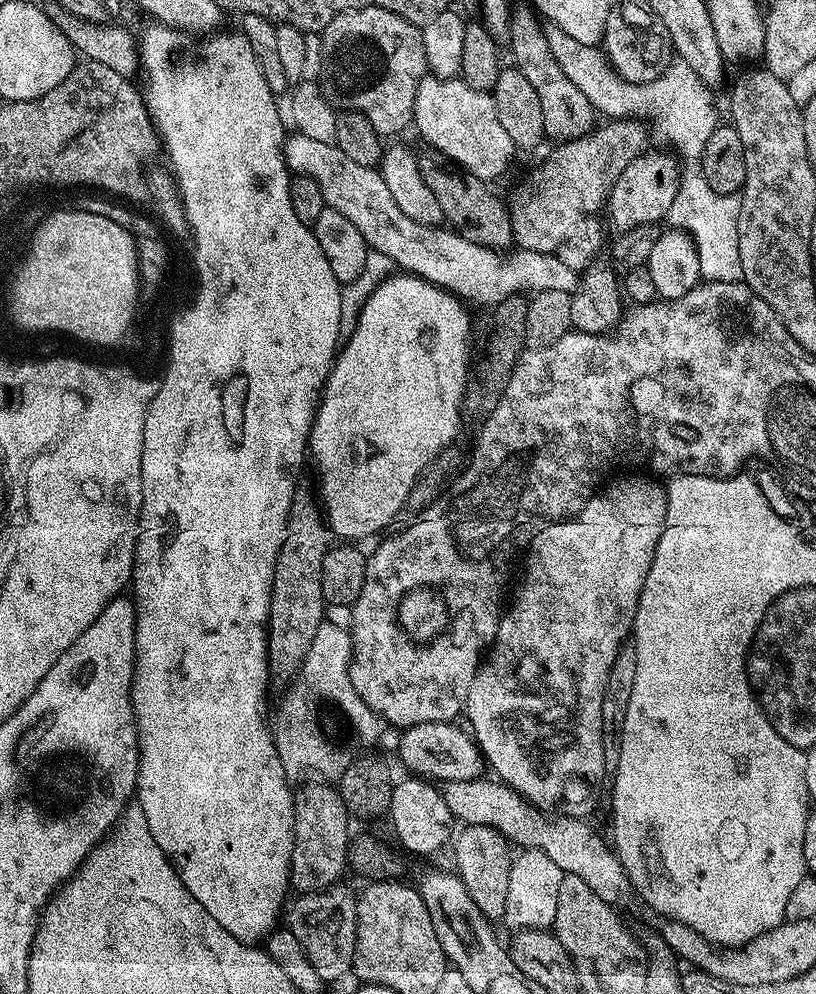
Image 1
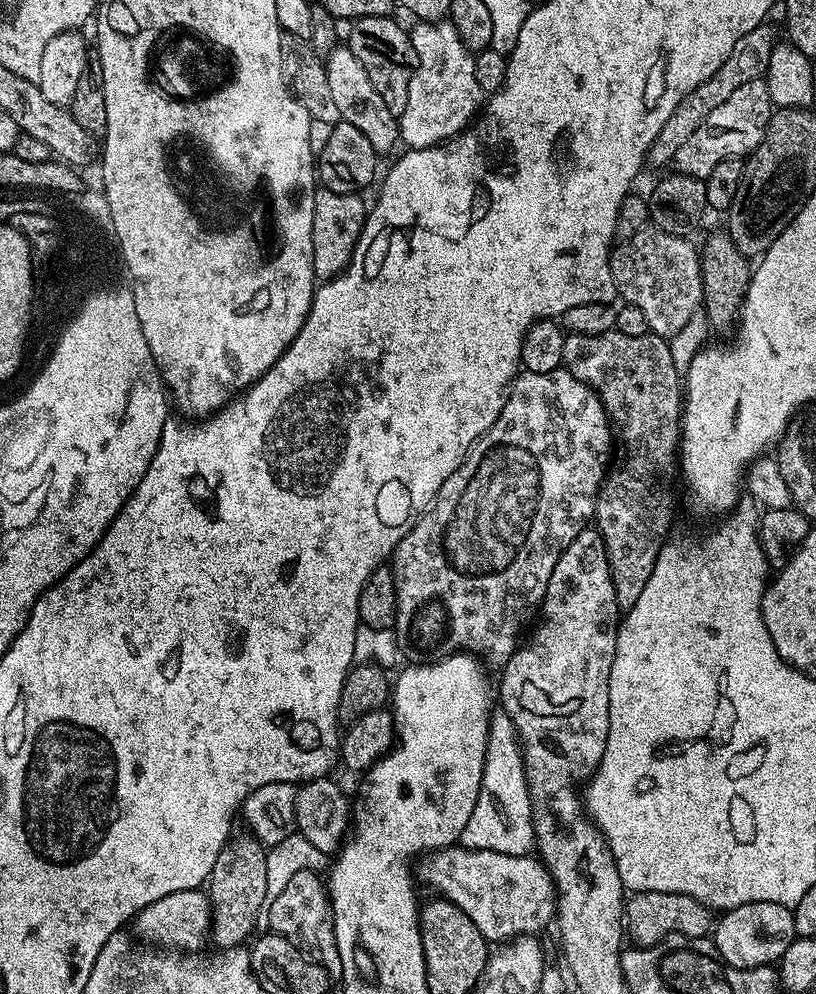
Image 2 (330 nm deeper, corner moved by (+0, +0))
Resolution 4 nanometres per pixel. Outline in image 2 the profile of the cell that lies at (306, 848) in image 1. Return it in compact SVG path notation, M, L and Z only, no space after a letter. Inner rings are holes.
M311 867L299 870L298 874L295 874L294 878L284 887L282 894L274 900L273 906L270 907L269 926L275 935L286 938L286 942L295 946L303 956L309 956L315 964L322 966L322 970L326 970L329 978L342 977L342 954L340 944L334 938L332 903L328 900L325 881Z

